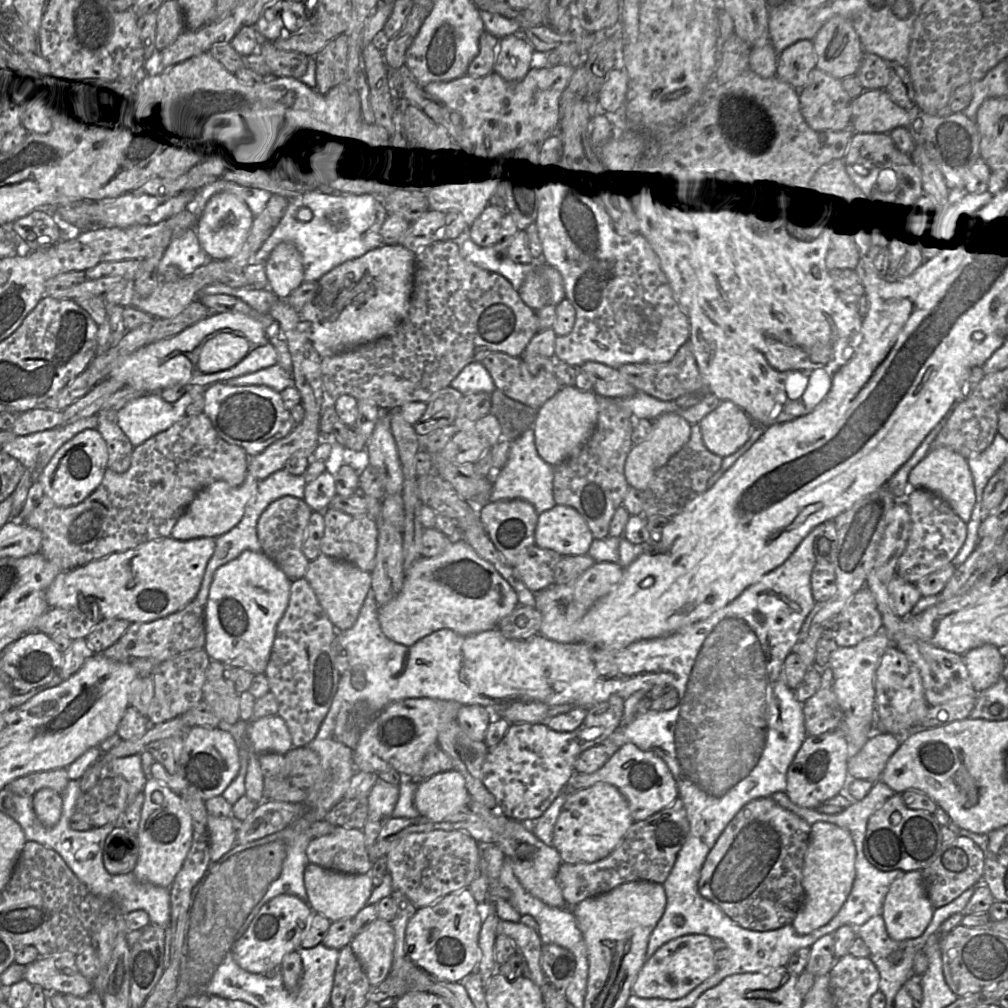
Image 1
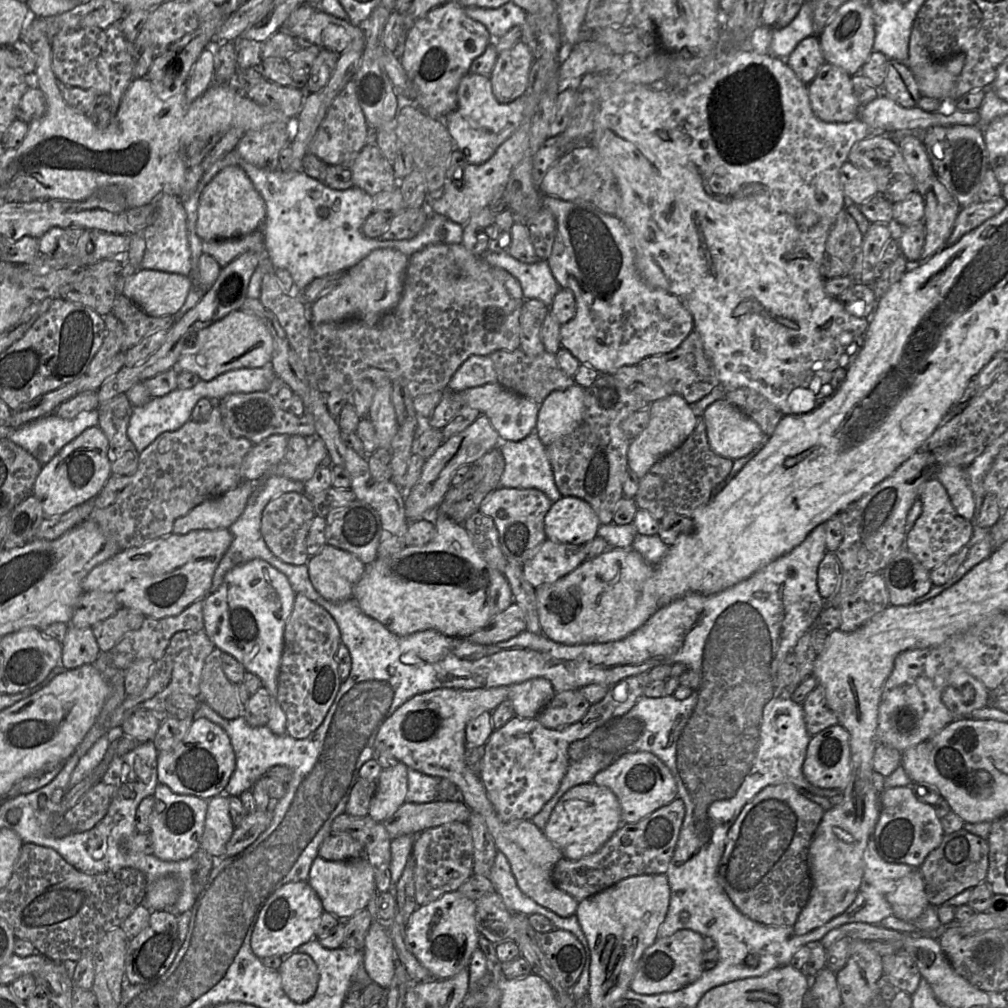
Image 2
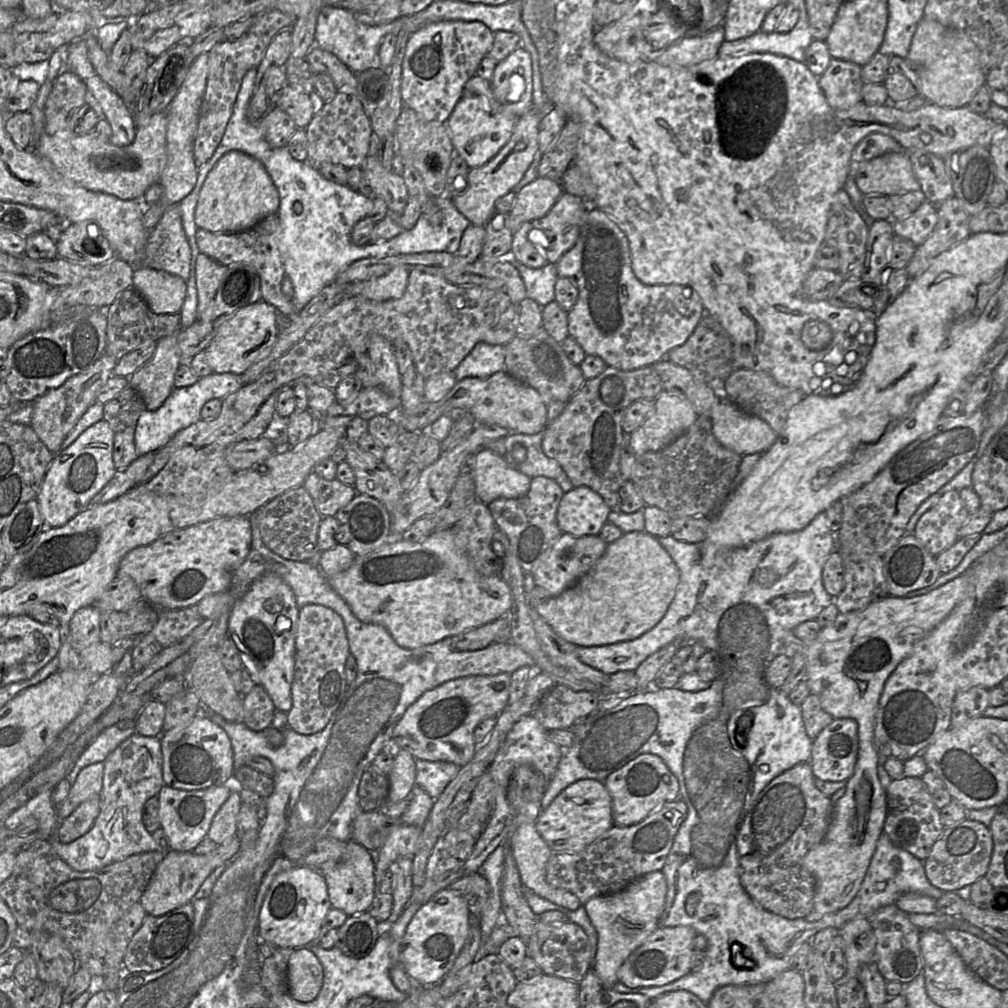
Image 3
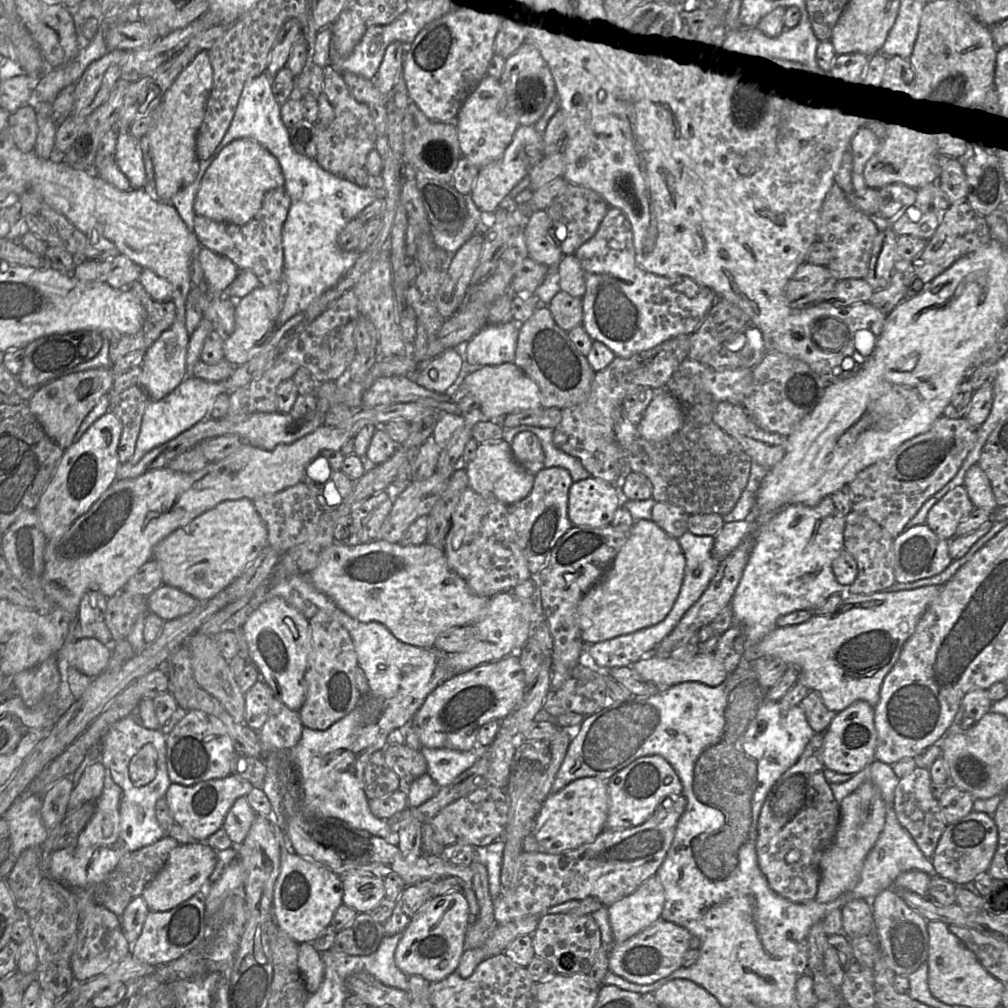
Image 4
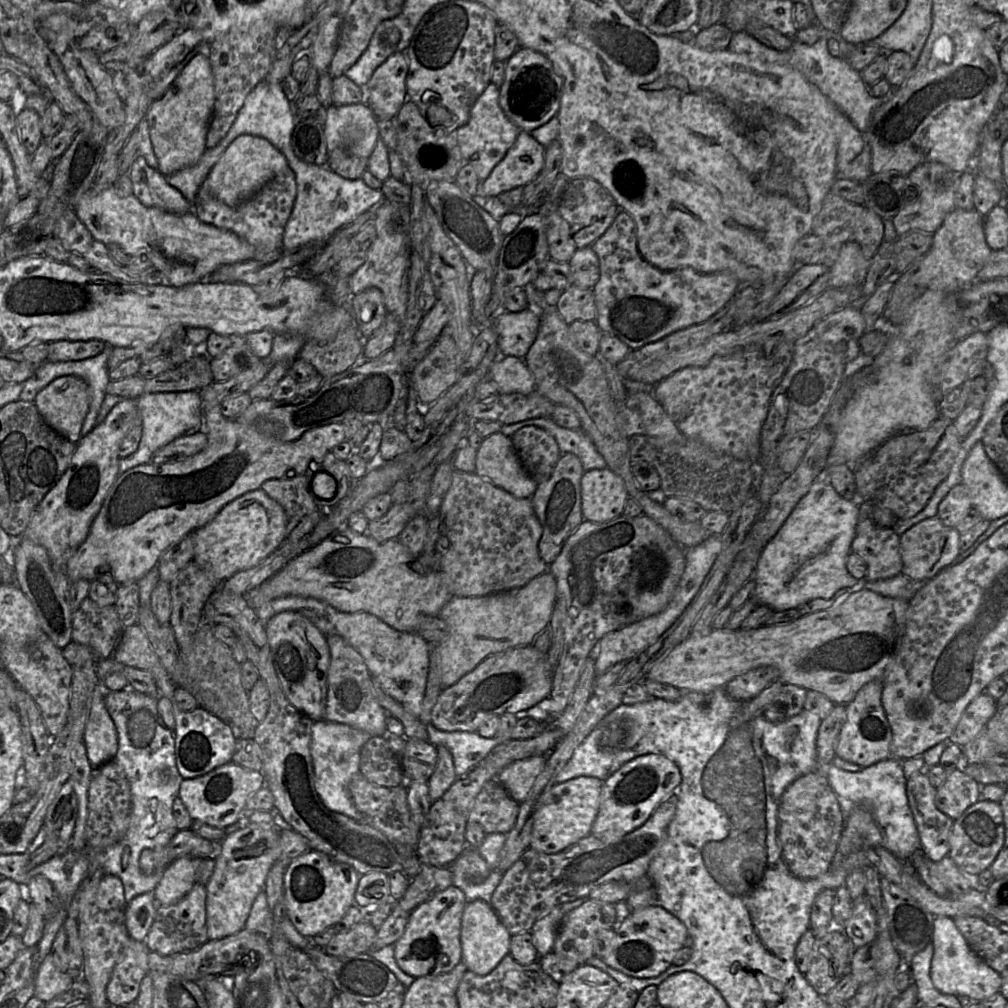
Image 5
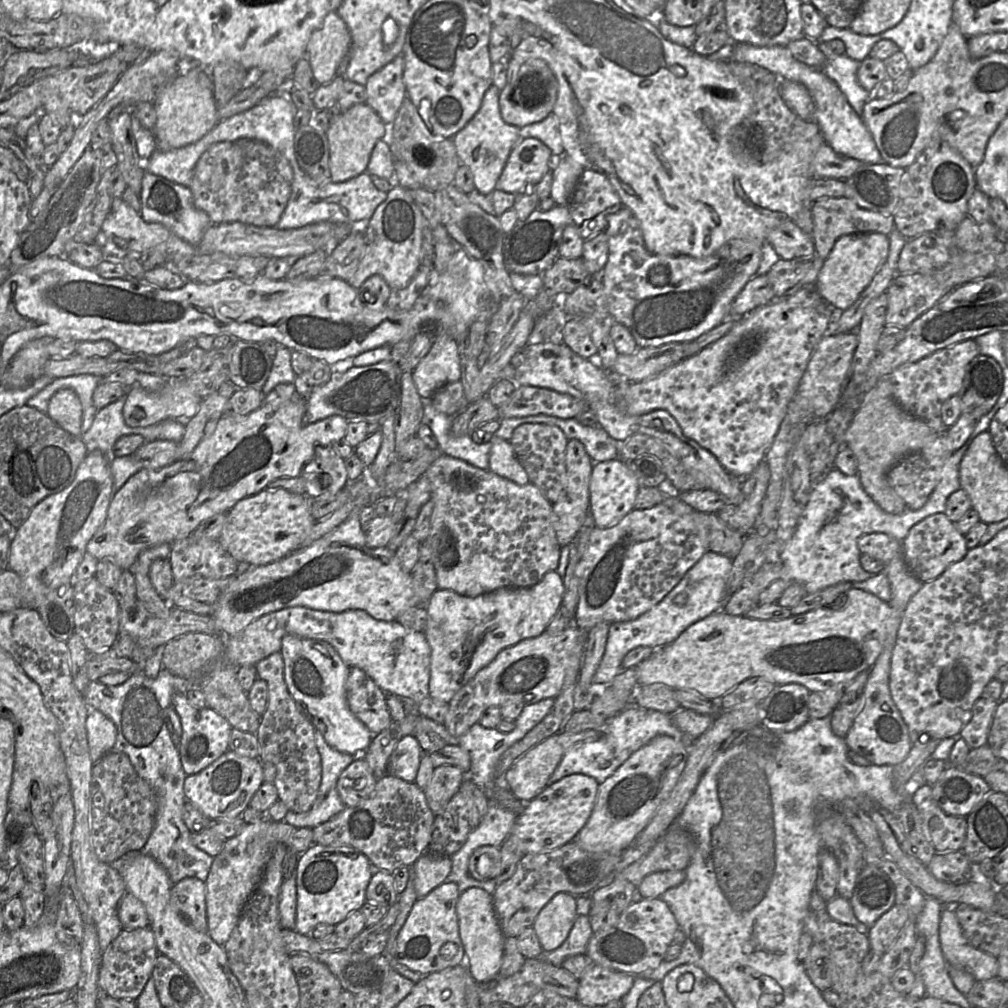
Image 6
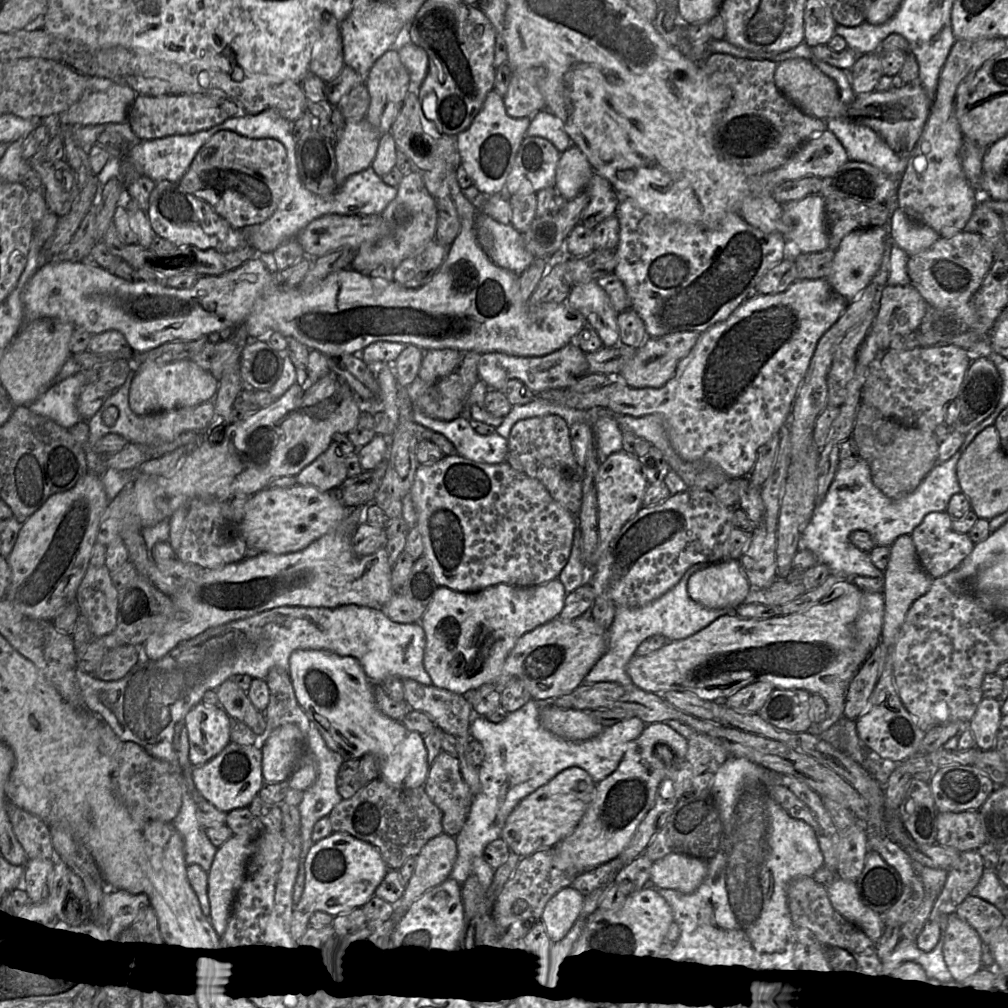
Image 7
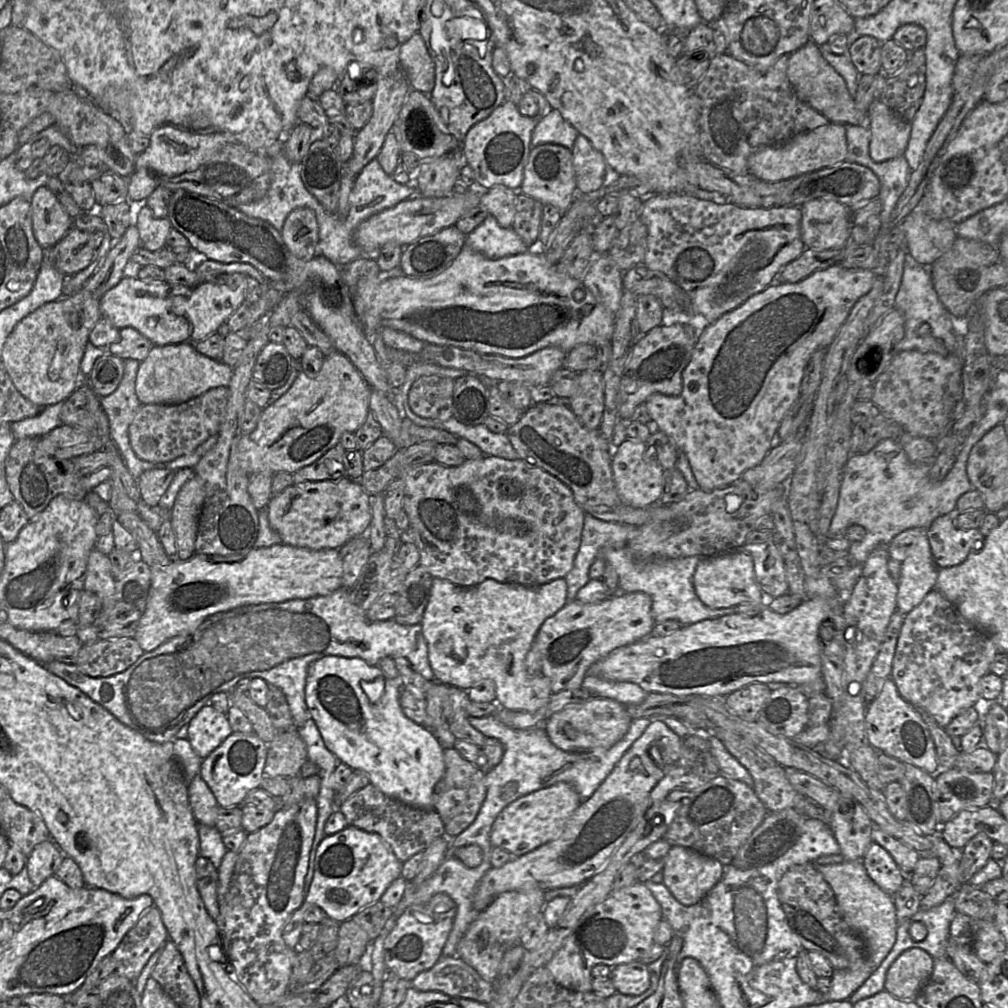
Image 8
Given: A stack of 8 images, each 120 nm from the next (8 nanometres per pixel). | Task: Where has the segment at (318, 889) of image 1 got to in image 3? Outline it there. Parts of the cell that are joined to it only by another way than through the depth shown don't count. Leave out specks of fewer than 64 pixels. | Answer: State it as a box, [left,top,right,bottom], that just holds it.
[317,840,375,916]

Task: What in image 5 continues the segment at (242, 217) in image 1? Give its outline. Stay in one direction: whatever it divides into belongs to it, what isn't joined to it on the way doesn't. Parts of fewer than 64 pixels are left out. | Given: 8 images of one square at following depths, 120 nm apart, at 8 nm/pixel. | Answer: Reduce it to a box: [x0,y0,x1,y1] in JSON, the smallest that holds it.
[203,134,288,206]

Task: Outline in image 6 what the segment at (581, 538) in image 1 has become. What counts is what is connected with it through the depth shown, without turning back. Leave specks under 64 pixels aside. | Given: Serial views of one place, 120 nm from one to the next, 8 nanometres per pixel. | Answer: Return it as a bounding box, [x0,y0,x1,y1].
[589,458,641,528]

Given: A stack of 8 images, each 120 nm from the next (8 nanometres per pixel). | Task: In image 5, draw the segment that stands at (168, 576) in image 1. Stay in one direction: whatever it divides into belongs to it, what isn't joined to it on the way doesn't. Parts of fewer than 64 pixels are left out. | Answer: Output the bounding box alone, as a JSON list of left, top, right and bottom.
[193,488,288,582]

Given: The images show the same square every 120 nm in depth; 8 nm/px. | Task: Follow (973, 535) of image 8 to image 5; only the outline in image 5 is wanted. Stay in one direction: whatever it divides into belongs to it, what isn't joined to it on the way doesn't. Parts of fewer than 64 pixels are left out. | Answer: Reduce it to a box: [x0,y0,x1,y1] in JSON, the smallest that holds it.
[900,516,960,581]

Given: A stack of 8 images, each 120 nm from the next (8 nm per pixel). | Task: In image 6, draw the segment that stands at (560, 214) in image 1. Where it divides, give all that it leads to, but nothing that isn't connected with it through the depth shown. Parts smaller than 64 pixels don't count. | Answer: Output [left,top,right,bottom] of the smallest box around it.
[599,206,763,348]

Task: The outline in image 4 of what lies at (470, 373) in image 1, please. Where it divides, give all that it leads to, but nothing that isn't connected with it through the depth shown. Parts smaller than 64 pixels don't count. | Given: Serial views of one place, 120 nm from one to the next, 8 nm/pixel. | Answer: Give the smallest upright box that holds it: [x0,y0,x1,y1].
[463,320,520,368]

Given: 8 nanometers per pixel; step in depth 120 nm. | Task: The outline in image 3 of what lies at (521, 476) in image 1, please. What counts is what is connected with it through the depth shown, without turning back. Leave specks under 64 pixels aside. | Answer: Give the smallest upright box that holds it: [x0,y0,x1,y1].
[504,429,575,493]

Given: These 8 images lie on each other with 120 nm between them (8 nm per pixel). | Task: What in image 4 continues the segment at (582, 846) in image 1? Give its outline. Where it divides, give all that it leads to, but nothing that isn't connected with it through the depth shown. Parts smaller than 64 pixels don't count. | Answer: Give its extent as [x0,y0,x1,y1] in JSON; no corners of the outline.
[532,777,608,854]

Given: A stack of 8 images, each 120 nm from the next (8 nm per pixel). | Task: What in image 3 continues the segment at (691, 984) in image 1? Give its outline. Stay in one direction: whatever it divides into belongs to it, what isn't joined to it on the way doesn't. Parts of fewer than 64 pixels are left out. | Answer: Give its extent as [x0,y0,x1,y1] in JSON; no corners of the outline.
[618,926,696,988]

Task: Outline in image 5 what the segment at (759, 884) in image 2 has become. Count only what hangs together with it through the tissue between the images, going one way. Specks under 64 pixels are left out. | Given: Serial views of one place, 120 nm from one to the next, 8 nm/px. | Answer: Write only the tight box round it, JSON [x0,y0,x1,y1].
[778,705,846,879]

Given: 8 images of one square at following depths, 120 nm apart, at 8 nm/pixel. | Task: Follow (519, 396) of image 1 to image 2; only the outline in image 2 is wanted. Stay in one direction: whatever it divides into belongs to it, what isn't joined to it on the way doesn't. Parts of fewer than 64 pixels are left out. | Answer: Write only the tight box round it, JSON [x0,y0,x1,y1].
[489,349,575,405]

